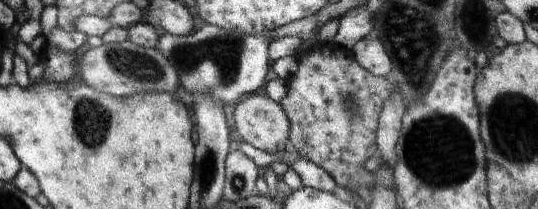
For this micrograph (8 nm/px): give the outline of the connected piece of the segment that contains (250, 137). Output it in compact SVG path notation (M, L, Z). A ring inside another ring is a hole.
M249 94L233 112L238 139L272 154L285 150L290 122L280 103L265 94Z

